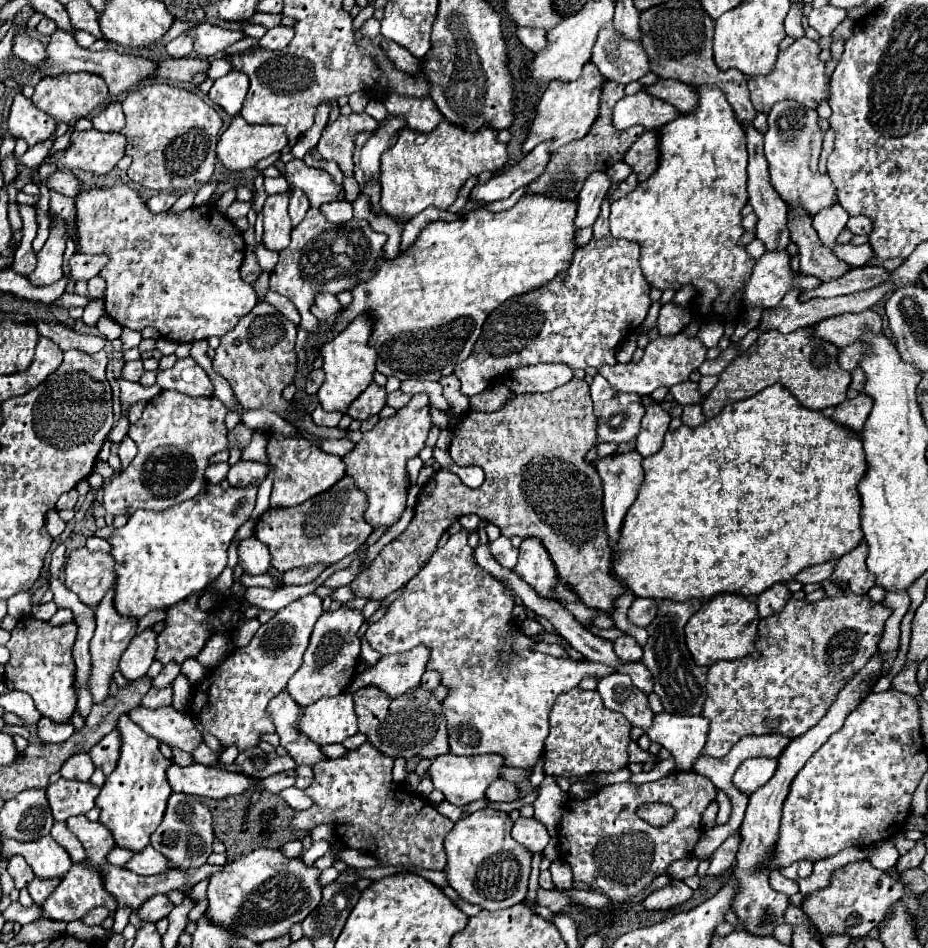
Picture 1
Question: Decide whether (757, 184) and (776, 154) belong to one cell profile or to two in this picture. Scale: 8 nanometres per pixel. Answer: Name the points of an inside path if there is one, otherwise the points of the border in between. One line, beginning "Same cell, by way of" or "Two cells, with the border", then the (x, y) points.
Two cells, with the border (764, 135), (764, 155), (768, 164), (771, 184), (785, 201), (790, 212)

